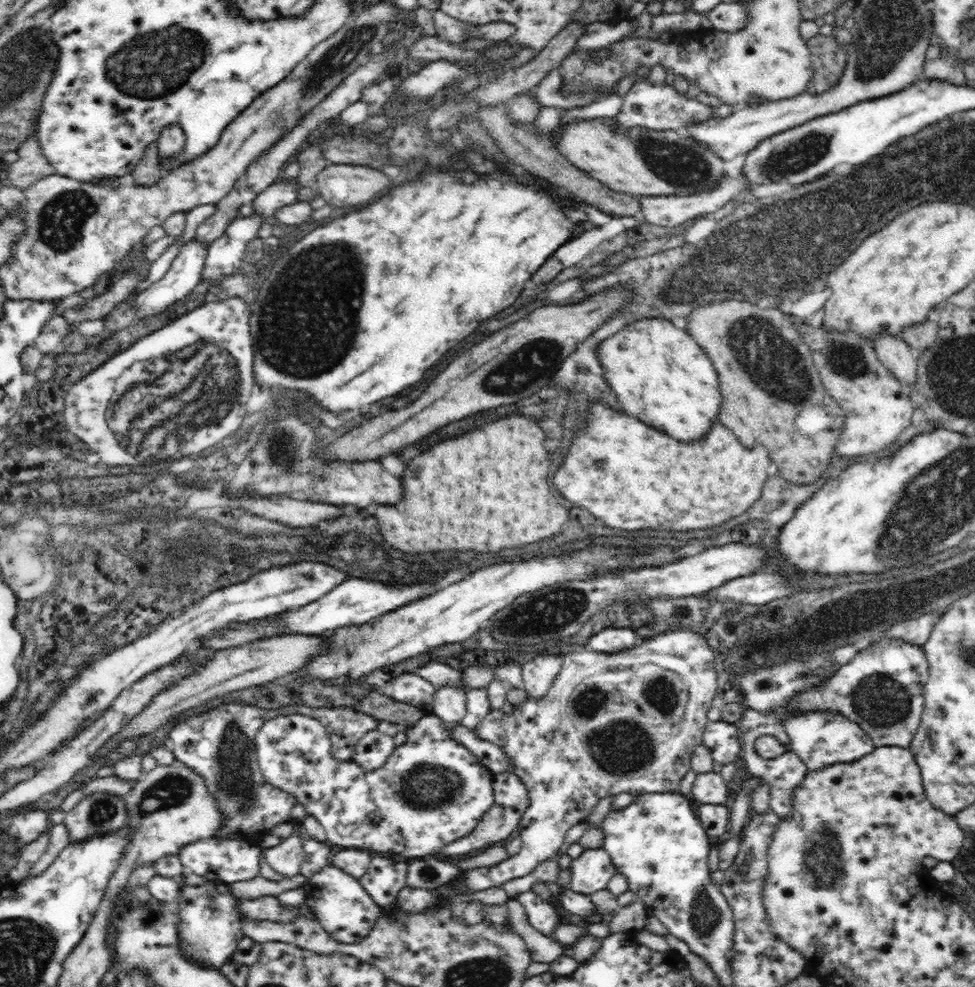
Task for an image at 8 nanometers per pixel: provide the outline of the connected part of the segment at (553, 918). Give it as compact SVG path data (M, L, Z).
M534 891L521 892L515 899L525 908L528 923L542 934L551 936L560 920L558 910Z

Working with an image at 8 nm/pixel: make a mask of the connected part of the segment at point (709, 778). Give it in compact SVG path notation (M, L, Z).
M708 772L697 774L688 798L697 800L700 803L729 805L731 795L726 784L727 782L722 779L720 773Z

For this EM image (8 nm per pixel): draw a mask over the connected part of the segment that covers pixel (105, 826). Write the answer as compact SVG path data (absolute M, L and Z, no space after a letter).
M96 792L80 800L64 818L70 842L118 832L128 822L124 796Z

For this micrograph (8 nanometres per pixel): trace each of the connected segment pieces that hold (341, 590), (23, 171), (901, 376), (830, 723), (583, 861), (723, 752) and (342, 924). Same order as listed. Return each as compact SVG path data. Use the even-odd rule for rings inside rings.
M348 578L317 601L309 602L292 610L283 610L266 620L274 620L276 623L280 623L292 635L323 636L327 631L362 625L378 619L384 613L431 595L440 587L443 586L434 586L434 588L428 586L428 584L386 586L386 584L380 584L380 582L366 582L366 580L358 580L358 578Z
M37 122L32 124L32 134L19 147L18 155L20 159L16 162L10 163L8 170L8 179L2 181L4 185L14 185L25 189L34 182L38 182L46 176L56 176L54 168L46 161L42 155L42 149L38 144L37 136Z
M878 334L871 339L875 352L882 364L901 382L908 386L916 382L917 359L912 356L912 347L904 339L889 334Z
M831 710L816 712L788 712L784 718L789 751L796 753L809 772L817 772L828 766L854 762L875 748L874 741L849 718Z
M602 847L585 849L570 865L569 888L576 893L589 895L606 888L610 878L618 873L611 856Z
M716 721L705 724L702 744L709 748L716 764L722 766L735 763L740 756L741 738L735 723Z
M333 864L308 879L303 888L307 893L305 905L311 908L322 928L338 942L349 945L360 942L382 916L382 907L367 894L358 879Z

